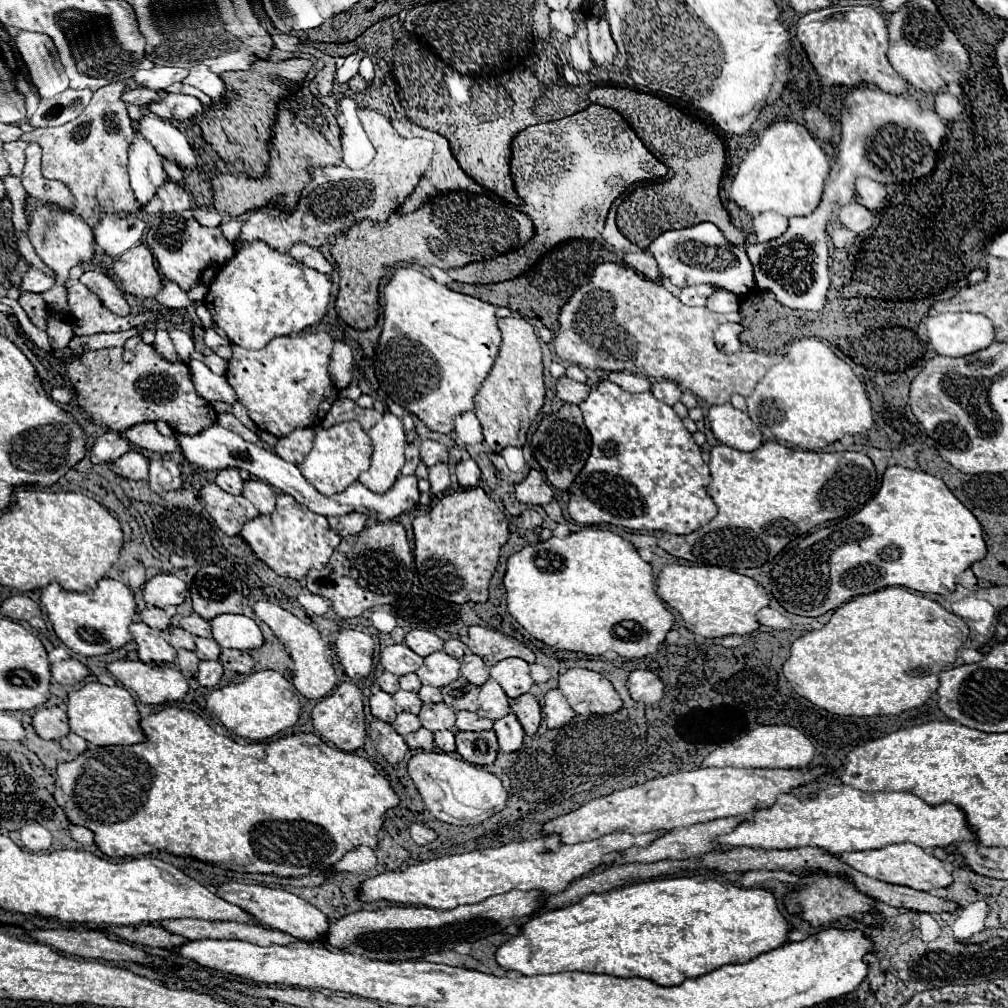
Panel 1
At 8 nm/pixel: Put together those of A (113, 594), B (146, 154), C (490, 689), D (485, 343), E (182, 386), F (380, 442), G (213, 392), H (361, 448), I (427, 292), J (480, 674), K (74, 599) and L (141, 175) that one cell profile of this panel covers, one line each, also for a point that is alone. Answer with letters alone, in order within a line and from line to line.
A K
B L
C
D I
E
F
G
H
J

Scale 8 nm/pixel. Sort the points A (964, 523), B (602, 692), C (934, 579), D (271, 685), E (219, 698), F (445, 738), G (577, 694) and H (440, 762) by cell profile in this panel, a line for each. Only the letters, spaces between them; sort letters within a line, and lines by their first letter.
A C
B G
D E
F
H

